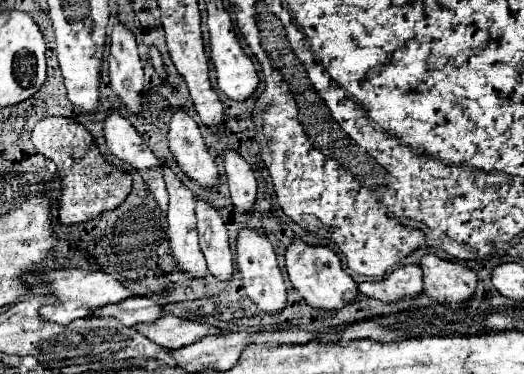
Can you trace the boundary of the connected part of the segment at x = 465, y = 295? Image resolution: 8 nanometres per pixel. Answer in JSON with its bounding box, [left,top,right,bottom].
[421,253,477,309]

